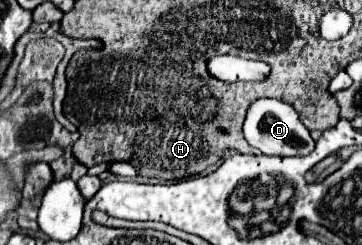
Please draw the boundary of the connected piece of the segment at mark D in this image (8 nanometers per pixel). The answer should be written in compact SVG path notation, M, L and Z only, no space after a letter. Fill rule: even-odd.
M256 99L246 113L244 121L244 137L246 141L260 149L264 155L276 155L276 157L300 157L308 155L314 149L314 139L310 137L310 131L300 121L296 109L290 103L284 103L280 99Z

